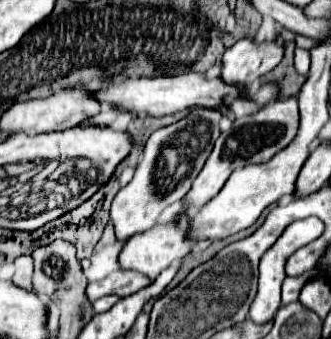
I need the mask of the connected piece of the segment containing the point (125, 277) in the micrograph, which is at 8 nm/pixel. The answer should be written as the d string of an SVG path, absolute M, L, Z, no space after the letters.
M114 271L108 277L104 277L102 281L90 283L88 291L86 291L86 297L88 297L88 301L96 301L96 299L100 299L104 295L112 295L112 293L116 293L118 297L126 297L126 295L132 295L146 285L150 285L150 279L146 279L140 273Z

